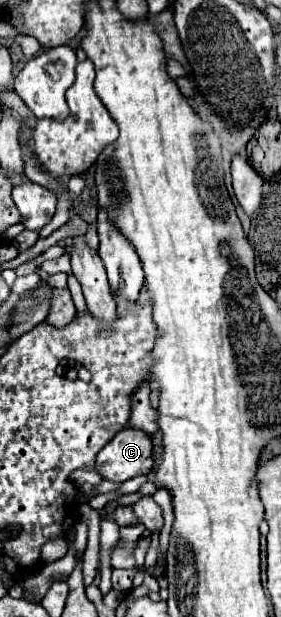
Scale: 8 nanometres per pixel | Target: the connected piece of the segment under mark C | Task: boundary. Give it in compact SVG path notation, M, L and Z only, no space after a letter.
M122 429L114 439L96 455L94 469L102 479L128 481L138 475L146 475L152 469L152 441L144 431Z

